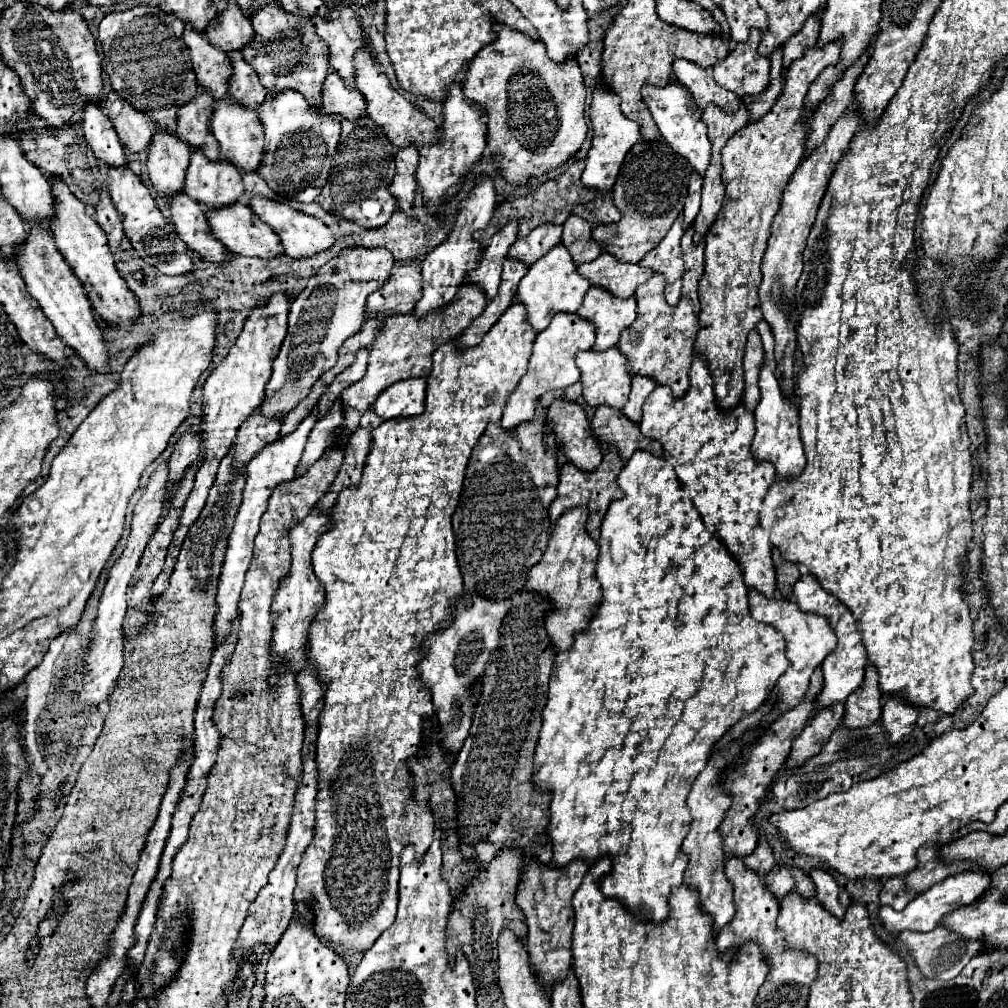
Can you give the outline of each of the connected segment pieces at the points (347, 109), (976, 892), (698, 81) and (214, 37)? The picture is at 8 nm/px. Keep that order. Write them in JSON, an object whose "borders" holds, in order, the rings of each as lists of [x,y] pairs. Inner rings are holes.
{"borders":[[[[330,71],[322,89],[322,111],[356,121],[366,115],[366,101],[358,89],[348,89],[336,71]]],[[[962,871],[962,873],[956,873],[948,879],[932,885],[928,891],[914,897],[906,905],[906,909],[900,913],[894,911],[890,905],[882,905],[880,907],[880,921],[892,933],[902,933],[906,929],[932,931],[934,927],[940,925],[940,917],[944,917],[944,913],[952,913],[952,909],[958,909],[960,905],[970,905],[976,897],[980,897],[980,893],[984,893],[984,889],[988,889],[988,885],[990,885],[990,873],[986,873],[986,871]]],[[[678,59],[674,61],[674,75],[692,93],[692,99],[696,101],[696,107],[700,113],[708,107],[708,103],[718,105],[726,113],[734,113],[740,107],[740,97],[720,85],[712,79],[712,73],[702,69],[700,65],[694,65],[690,61]]],[[[230,1],[228,9],[216,17],[216,21],[206,29],[204,37],[224,53],[232,53],[232,49],[242,51],[254,41],[254,29],[252,23],[240,13],[236,1]]]]}

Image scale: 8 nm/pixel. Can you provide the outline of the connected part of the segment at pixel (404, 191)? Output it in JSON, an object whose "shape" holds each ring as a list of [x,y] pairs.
{"shape":[[[416,147],[398,151],[396,175],[390,185],[390,193],[398,199],[398,207],[408,215],[412,215],[412,201],[416,197],[416,165],[418,165]]]}

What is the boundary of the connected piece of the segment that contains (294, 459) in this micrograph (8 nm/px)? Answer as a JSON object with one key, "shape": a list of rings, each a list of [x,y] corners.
{"shape":[[[314,409],[302,423],[300,427],[290,433],[288,437],[270,443],[268,447],[264,447],[246,467],[246,487],[244,487],[244,497],[242,497],[242,505],[238,509],[238,515],[234,519],[234,529],[228,537],[228,549],[226,549],[226,559],[224,559],[224,567],[220,573],[220,585],[218,585],[218,595],[216,595],[216,603],[218,603],[218,615],[214,621],[214,647],[222,645],[226,641],[226,637],[232,631],[232,621],[236,619],[238,613],[238,599],[240,599],[240,591],[244,585],[244,575],[246,569],[252,561],[252,549],[254,549],[254,537],[260,529],[260,517],[266,513],[268,509],[268,499],[272,495],[272,489],[276,489],[276,485],[294,479],[294,469],[300,463],[308,433],[312,431],[314,423],[316,423],[316,415],[318,409]]]}

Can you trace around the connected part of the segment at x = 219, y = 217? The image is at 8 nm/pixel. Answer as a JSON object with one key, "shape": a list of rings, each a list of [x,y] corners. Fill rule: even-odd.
{"shape":[[[234,203],[228,205],[224,209],[214,209],[214,211],[206,211],[208,223],[212,227],[212,233],[218,241],[222,241],[232,253],[236,255],[246,255],[246,257],[260,257],[260,259],[272,259],[276,255],[282,253],[282,245],[280,245],[280,237],[276,237],[276,233],[272,231],[270,225],[266,225],[264,221],[260,221],[256,217],[256,213],[252,213],[252,209],[248,205],[242,203]]]}

